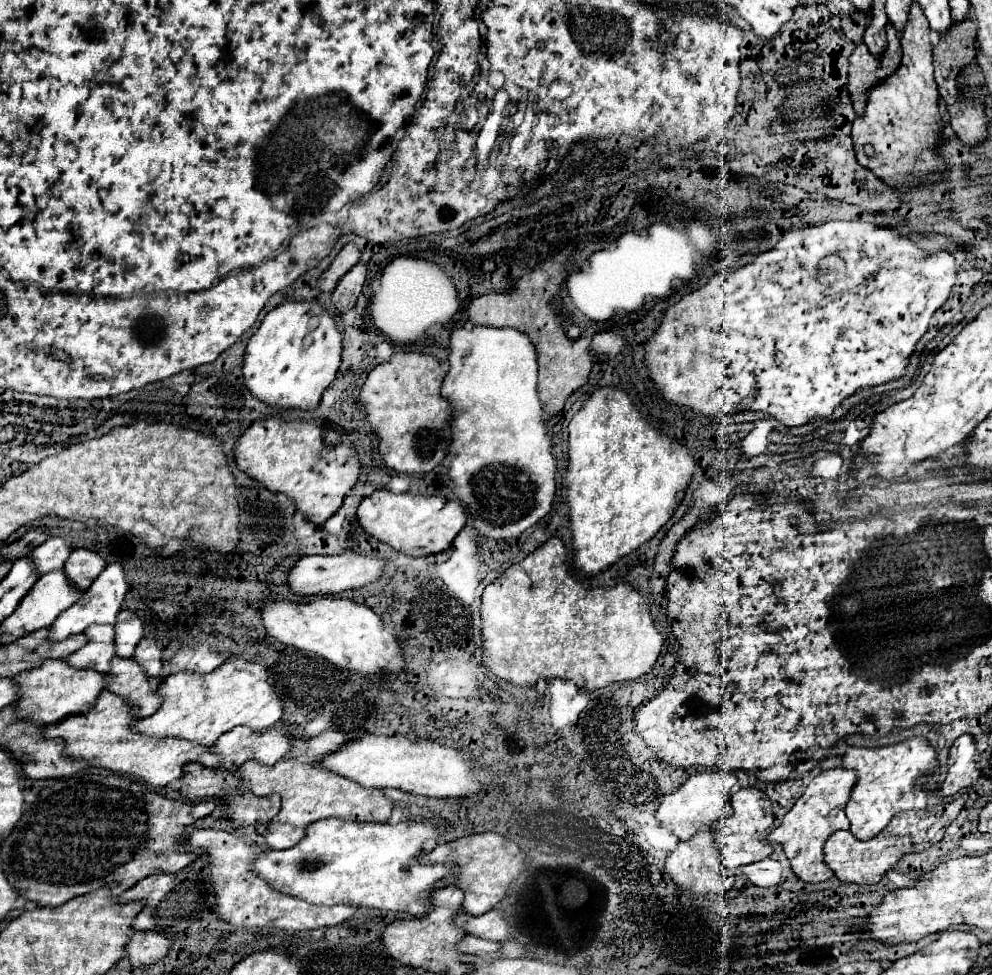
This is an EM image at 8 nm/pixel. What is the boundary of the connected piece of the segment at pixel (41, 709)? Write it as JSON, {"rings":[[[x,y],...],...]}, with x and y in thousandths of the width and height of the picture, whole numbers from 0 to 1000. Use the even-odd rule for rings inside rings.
{"rings":[[[48,676],[38,686],[24,688],[14,696],[22,705],[22,713],[18,717],[18,735],[32,735],[36,744],[52,744],[71,733],[89,731],[109,701],[105,690],[73,684],[67,676]]]}

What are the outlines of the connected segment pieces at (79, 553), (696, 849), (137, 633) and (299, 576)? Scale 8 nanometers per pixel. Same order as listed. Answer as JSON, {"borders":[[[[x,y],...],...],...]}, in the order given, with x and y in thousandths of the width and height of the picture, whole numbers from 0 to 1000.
{"borders":[[[[75,563],[65,579],[65,588],[75,600],[87,606],[91,598],[105,586],[105,582],[107,582],[107,575],[99,567],[91,563]]],[[[718,848],[706,850],[698,861],[685,863],[683,869],[673,877],[671,881],[671,895],[677,899],[677,904],[690,912],[698,912],[700,916],[730,916],[740,908],[740,897],[728,889],[728,879],[722,869]]],[[[121,627],[117,637],[117,672],[131,674],[145,651],[145,639],[135,627]]],[[[343,567],[343,569],[306,569],[298,575],[290,590],[290,598],[300,610],[341,610],[351,604],[359,604],[377,598],[385,592],[391,573],[383,569],[363,569],[363,567]]]]}

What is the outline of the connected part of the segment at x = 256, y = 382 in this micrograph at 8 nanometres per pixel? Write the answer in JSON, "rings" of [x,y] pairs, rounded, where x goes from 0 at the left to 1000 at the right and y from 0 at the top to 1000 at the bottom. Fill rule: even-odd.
{"rings":[[[284,309],[276,315],[252,346],[246,364],[246,393],[266,413],[280,417],[317,419],[327,399],[337,391],[343,376],[345,342],[331,321],[319,309]],[[313,325],[321,325],[321,335],[313,337]]]}

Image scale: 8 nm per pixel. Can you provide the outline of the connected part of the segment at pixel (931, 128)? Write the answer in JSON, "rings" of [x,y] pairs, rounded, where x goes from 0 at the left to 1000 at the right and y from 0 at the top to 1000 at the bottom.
{"rings":[[[921,1],[917,5],[911,32],[907,34],[907,69],[883,89],[875,91],[871,118],[865,118],[859,126],[859,145],[865,167],[877,173],[883,182],[891,184],[895,190],[903,190],[909,194],[925,190],[923,182],[933,182],[940,175],[954,173],[952,163],[940,157],[940,151],[946,145],[948,112],[935,32],[935,22],[927,5]]]}

